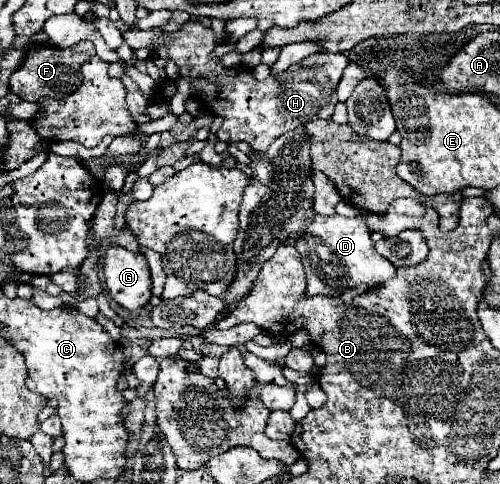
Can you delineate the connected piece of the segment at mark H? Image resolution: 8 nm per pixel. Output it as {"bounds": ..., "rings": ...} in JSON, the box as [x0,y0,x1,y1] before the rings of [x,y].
{"bounds":[145,22,349,152],"rings":[[[187,22],[179,32],[171,34],[175,40],[169,44],[169,58],[179,66],[179,76],[165,78],[153,98],[145,106],[145,114],[151,120],[163,118],[171,112],[171,98],[177,94],[177,84],[181,78],[191,78],[191,96],[201,100],[207,110],[213,110],[215,116],[221,116],[225,122],[217,132],[217,138],[223,142],[247,142],[257,152],[267,152],[269,144],[277,140],[281,134],[305,126],[311,120],[327,120],[333,116],[333,108],[337,104],[337,84],[343,76],[343,70],[349,64],[345,54],[319,52],[315,56],[307,56],[299,64],[293,64],[285,76],[269,76],[265,80],[257,80],[251,68],[225,68],[219,58],[213,56],[217,42],[217,34],[201,24]]]}

